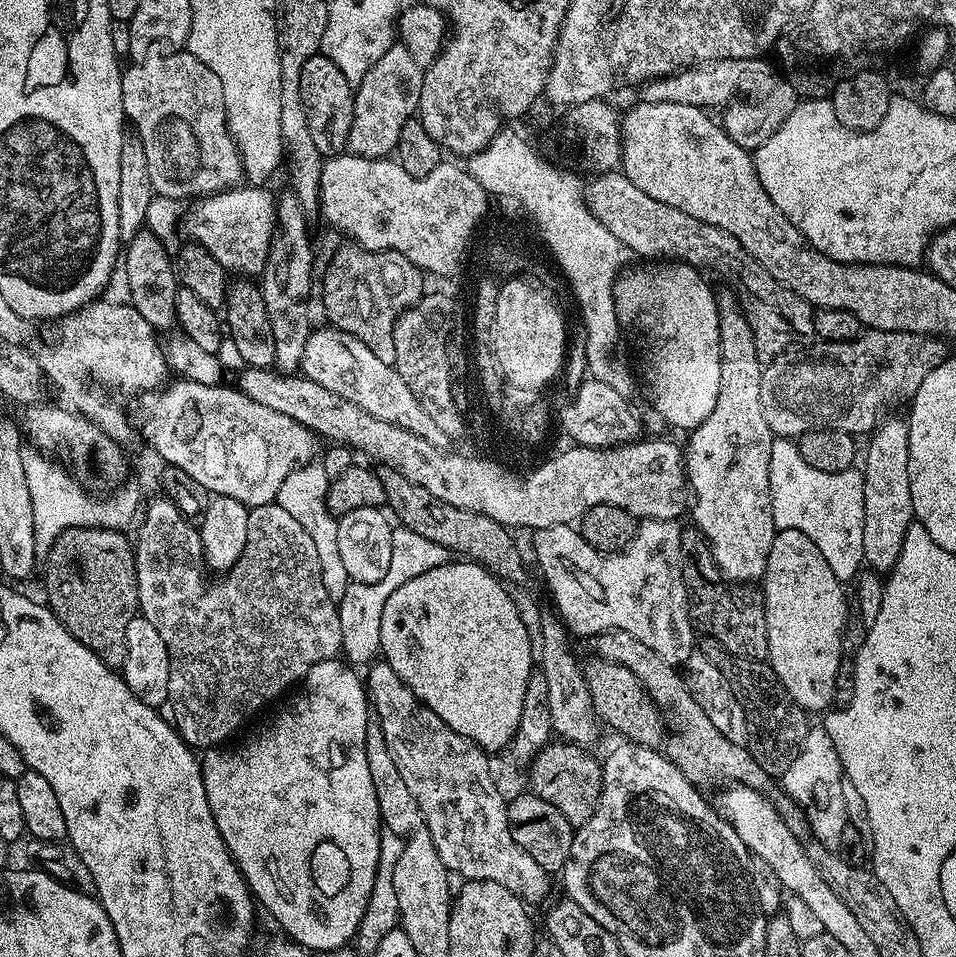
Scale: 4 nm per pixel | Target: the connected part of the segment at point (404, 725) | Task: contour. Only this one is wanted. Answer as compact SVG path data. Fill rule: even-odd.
M383 662L373 663L367 669L367 672L366 691L375 717L382 726L383 737L386 739L387 752L394 760L395 766L399 768L399 773L402 776L402 780L406 783L406 788L410 790L410 794L413 794L414 800L418 802L419 809L422 810L423 820L426 822L427 829L430 830L430 838L433 839L435 849L438 850L438 856L442 858L442 862L448 868L449 873L455 875L457 873L464 880L498 882L500 886L504 886L506 890L510 890L516 897L528 904L542 901L550 892L551 875L514 842L513 835L510 833L507 799L505 796L502 796L497 784L494 782L489 755L484 749L477 747L476 744L458 734L457 731L452 730L450 726L447 726L446 722L442 721L442 718L438 717L438 714L435 714L429 707L421 703L414 694L414 690L410 690L410 686L406 686L406 682L402 682L402 678L398 678L398 674L394 674L394 670L389 664Z

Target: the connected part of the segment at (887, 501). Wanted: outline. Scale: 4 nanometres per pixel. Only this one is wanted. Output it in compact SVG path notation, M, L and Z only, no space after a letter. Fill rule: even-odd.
M903 415L881 419L867 437L868 449L862 452L864 474L864 525L862 550L864 563L877 574L891 572L906 530L914 523L910 502L910 474L908 473L908 422Z

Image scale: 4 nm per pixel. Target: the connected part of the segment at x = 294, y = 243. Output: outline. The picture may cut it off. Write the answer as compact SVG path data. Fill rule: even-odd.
M285 194L279 197L268 261L258 280L260 293L266 302L266 314L270 314L270 330L274 330L275 367L284 374L292 374L299 369L303 348L314 328L308 317L308 299L312 296L312 240L308 237L304 219L306 213L296 196Z

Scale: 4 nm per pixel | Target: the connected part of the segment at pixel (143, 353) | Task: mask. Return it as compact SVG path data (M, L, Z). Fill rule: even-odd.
M97 298L77 312L63 317L59 321L60 337L38 352L38 359L45 377L51 383L53 380L68 395L67 403L87 420L97 424L109 438L124 446L132 432L134 436L133 425L132 428L128 425L118 405L111 404L102 393L95 392L84 379L101 376L112 388L125 388L128 392L139 394L165 387L170 369L164 357L161 337L156 337L159 336L157 329L146 322L146 318L142 318L131 303L115 304L104 299Z

